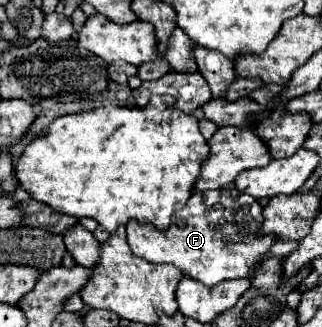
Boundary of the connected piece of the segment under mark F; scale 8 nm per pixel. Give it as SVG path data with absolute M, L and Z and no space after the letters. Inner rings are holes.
M230 183L214 191L210 189L210 191L194 193L188 199L188 203L174 213L172 223L166 231L158 231L152 225L140 225L136 219L130 219L126 225L126 239L136 257L146 259L148 263L170 263L178 267L184 275L188 277L192 275L192 279L212 287L226 279L240 279L240 277L252 275L258 269L258 261L276 243L276 239L256 239L256 227L260 227L260 215L262 215L262 207L258 205L258 201L246 193L240 193Z

